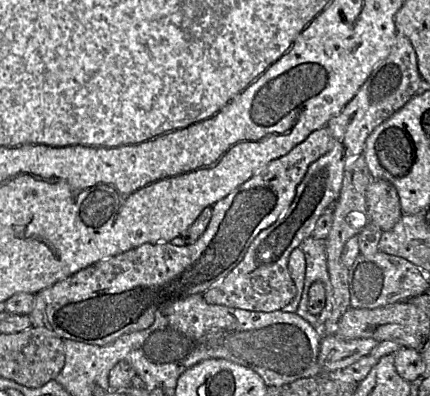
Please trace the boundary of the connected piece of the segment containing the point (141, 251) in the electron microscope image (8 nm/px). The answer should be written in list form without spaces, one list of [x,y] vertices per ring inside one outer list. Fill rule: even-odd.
[[[327,127],[313,131],[303,142],[296,145],[290,152],[286,155],[279,157],[270,161],[264,168],[262,168],[256,175],[251,177],[249,180],[234,189],[228,196],[218,201],[212,206],[212,217],[205,230],[205,232],[200,236],[200,238],[193,244],[185,246],[175,246],[170,242],[160,242],[160,243],[145,243],[129,251],[121,253],[119,255],[107,258],[105,260],[99,261],[90,265],[77,273],[67,277],[66,279],[53,284],[35,294],[34,297],[34,307],[32,311],[28,314],[33,327],[45,328],[55,335],[57,335],[62,340],[73,340],[79,341],[86,344],[106,346],[123,335],[141,331],[149,328],[154,322],[154,316],[158,309],[164,307],[176,300],[184,299],[190,295],[203,294],[211,286],[222,281],[244,258],[250,244],[255,239],[255,237],[264,229],[271,226],[278,217],[290,206],[292,203],[296,189],[299,183],[305,176],[308,167],[316,161],[318,158],[326,154],[331,148],[331,136]]]

